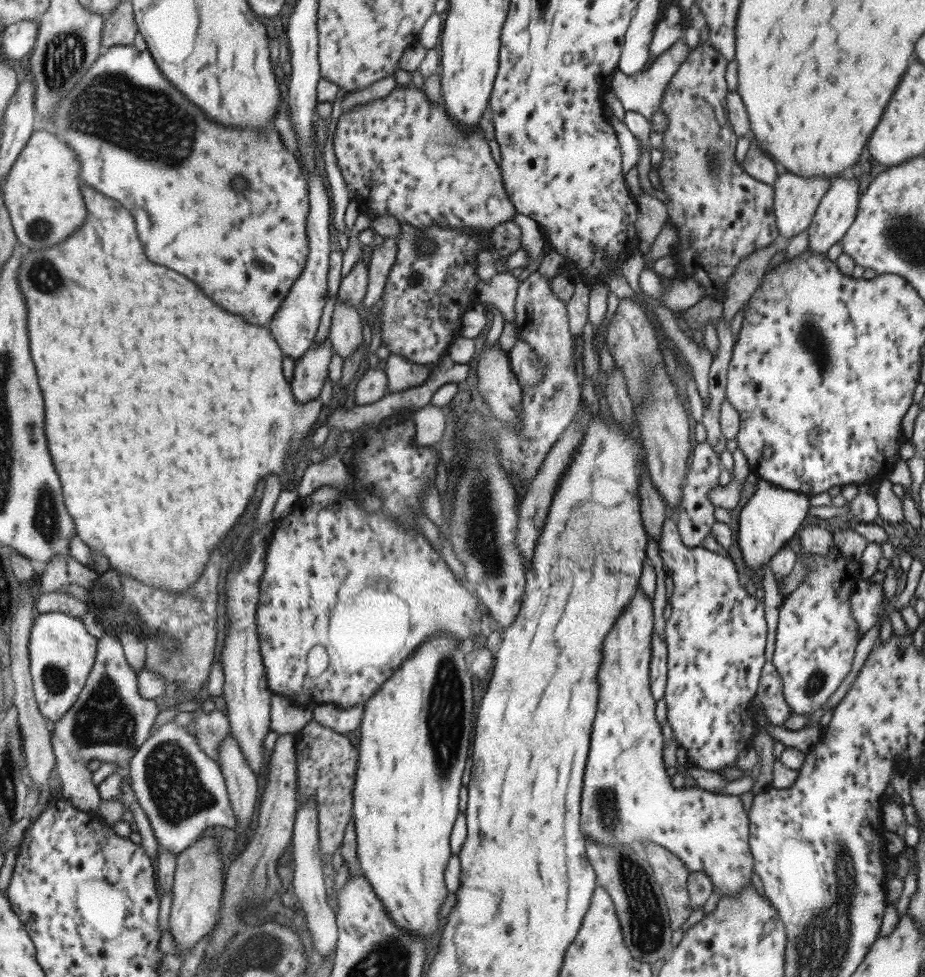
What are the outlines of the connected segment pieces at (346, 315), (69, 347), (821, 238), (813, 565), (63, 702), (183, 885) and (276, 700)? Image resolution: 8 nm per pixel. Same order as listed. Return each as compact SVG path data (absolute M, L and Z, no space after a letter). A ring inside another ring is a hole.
M334 298L328 332L330 345L343 361L356 351L362 340L361 334L363 334L359 313L357 314L356 308L349 305Z
M81 185L81 195L87 211L85 224L61 244L25 253L15 276L27 309L28 349L45 402L47 448L60 482L65 510L84 545L101 552L108 560L109 571L113 570L115 574L135 576L145 584L182 593L202 573L209 552L217 549L217 544L243 514L259 478L265 474L284 474L284 462L289 459L291 464L299 446L303 442L307 444L322 404L318 396L303 404L293 398L289 383L281 374L283 354L267 326L249 324L245 318L227 313L215 306L209 297L205 298L204 293L201 294L201 290L181 274L149 262L141 250L129 212L87 185Z
M845 174L837 175L831 178L829 189L819 201L815 210L813 219L806 228L807 248L806 250L813 255L826 255L831 245L840 241L845 235L848 226L854 220L859 196L857 195L858 184L855 178L845 180Z
M832 544L830 546L829 552L825 552L822 554L804 554L802 550L800 550L799 557L797 557L797 561L800 563L805 563L808 568L806 568L805 578L801 581L801 584L797 585L797 588L794 588L790 593L783 595L782 603L779 607L778 619L776 625L776 633L775 633L775 641L774 641L774 650L773 657L771 658L771 663L773 664L773 668L775 668L775 672L779 675L779 679L781 680L781 693L784 701L787 703L789 710L792 715L811 715L815 710L820 708L825 701L833 694L833 692L837 689L841 681L849 674L851 670L851 664L854 657L855 645L858 640L861 638L861 634L858 634L858 630L856 630L856 622L853 620L853 617L850 613L850 600L849 597L853 594L854 588L857 584L857 580L859 580L858 576L858 563L857 561L847 560L847 558L843 558L843 555L837 551L837 546Z
M46 612L33 619L28 638L28 672L33 698L44 720L50 720L55 724L55 721L59 721L71 708L82 692L96 652L96 638L85 630L78 617L67 616L61 612Z
M197 839L184 851L176 855L172 878L171 906L168 918L169 933L174 946L182 952L191 950L200 938L212 932L220 909L221 898L220 854L217 851L217 839Z
M279 695L270 697L269 731L297 734L312 719L312 705L295 705Z

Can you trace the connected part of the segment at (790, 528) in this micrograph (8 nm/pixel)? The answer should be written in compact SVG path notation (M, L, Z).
M759 479L755 486L753 495L739 508L737 544L747 568L759 570L800 530L808 513L809 496L772 485L763 479Z

